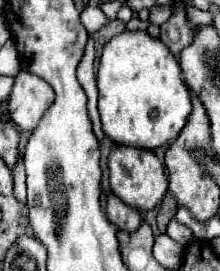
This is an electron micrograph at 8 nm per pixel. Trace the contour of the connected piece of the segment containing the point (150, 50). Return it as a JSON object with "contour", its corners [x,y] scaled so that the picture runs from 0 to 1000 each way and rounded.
{"contour":[[[555,114],[545,129],[509,137],[455,210],[455,247],[445,247],[445,410],[464,439],[464,476],[473,491],[545,535],[591,535],[591,542],[636,542],[636,550],[709,550],[782,513],[809,506],[818,476],[855,446],[855,417],[873,410],[873,373],[864,373],[864,328],[827,292],[827,255],[791,196],[727,151],[682,137],[664,114]]]}

